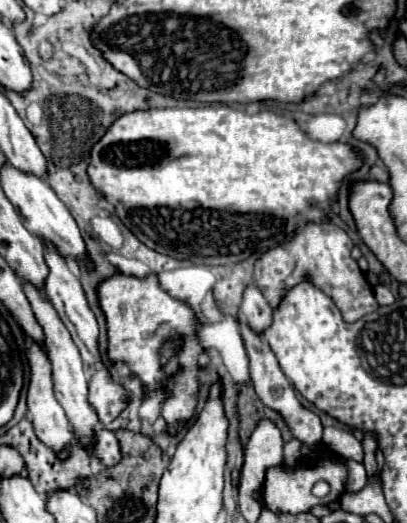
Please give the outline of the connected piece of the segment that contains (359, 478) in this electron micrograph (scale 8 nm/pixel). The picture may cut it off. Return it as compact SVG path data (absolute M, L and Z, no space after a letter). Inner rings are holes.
M339 457L345 467L347 467L347 481L345 481L345 491L349 493L357 493L367 485L367 475L365 475L365 467L363 463L357 463L353 459L343 459Z

